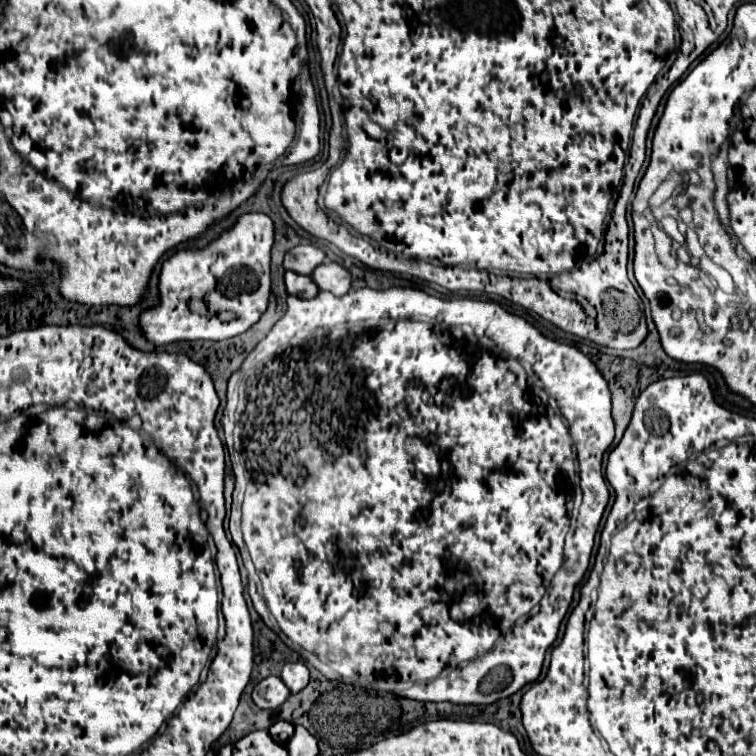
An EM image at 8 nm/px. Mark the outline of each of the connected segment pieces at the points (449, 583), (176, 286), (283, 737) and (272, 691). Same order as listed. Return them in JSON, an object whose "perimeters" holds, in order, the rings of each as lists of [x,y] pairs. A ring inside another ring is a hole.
{"perimeters":[[[[393,287],[391,290],[385,290],[385,292],[377,292],[377,290],[371,290],[371,288],[361,288],[361,290],[349,290],[341,298],[333,296],[331,292],[319,292],[311,300],[303,300],[299,296],[289,296],[287,298],[287,312],[285,312],[285,316],[267,334],[267,340],[261,340],[259,342],[259,346],[247,356],[244,363],[256,363],[257,366],[253,374],[247,374],[247,380],[245,380],[247,408],[243,408],[243,414],[241,414],[241,428],[243,428],[241,430],[243,450],[241,452],[245,456],[249,486],[245,490],[245,500],[243,500],[243,492],[239,492],[239,490],[233,492],[233,508],[231,508],[231,518],[229,518],[229,530],[231,530],[233,542],[237,544],[237,548],[241,552],[241,558],[243,558],[243,564],[247,568],[247,574],[249,574],[249,596],[253,600],[255,610],[263,618],[263,622],[271,630],[275,630],[290,649],[293,649],[298,654],[300,653],[299,655],[301,655],[306,663],[313,664],[325,677],[345,684],[367,688],[367,691],[395,692],[397,696],[419,700],[419,702],[445,702],[447,700],[447,702],[453,702],[453,704],[491,704],[495,700],[509,698],[511,694],[515,694],[517,690],[521,690],[525,684],[537,680],[537,676],[541,672],[541,666],[543,666],[545,652],[555,642],[559,624],[561,624],[561,620],[565,618],[565,614],[569,610],[573,600],[573,594],[575,594],[575,588],[583,580],[583,574],[587,572],[589,558],[591,558],[591,548],[593,548],[593,538],[595,538],[595,532],[599,528],[603,510],[605,510],[607,500],[609,500],[609,490],[607,490],[607,484],[605,484],[605,478],[603,478],[603,472],[601,472],[601,460],[603,460],[605,450],[613,442],[615,425],[613,418],[611,418],[611,392],[609,392],[609,386],[603,380],[601,372],[595,368],[595,364],[585,354],[581,354],[576,346],[561,343],[543,336],[527,320],[523,320],[521,316],[515,316],[515,314],[505,312],[495,302],[471,300],[471,297],[455,297],[454,299],[445,300],[430,296],[420,289],[410,287]],[[287,348],[291,348],[291,376],[295,376],[295,380],[291,380],[291,384],[287,384]],[[519,360],[529,362],[531,368],[533,368],[533,372],[535,372],[535,376],[543,382],[543,390],[549,396],[545,408],[539,408],[539,404],[533,400],[531,390],[529,390],[529,376],[523,370],[523,366],[519,364]],[[573,469],[576,471],[577,478],[575,483],[571,484],[567,470],[571,472]],[[575,486],[579,486],[581,492],[583,492],[583,504],[581,504],[581,512],[578,510],[578,514],[573,516],[571,510],[573,510],[573,489]],[[241,500],[243,500],[243,522],[241,522],[243,524],[243,532],[239,532],[239,520],[241,520],[241,516],[239,516],[239,504],[241,504]],[[535,606],[539,606],[539,612],[537,614],[531,614]],[[487,676],[489,676],[489,682],[481,682]]],[[[243,214],[223,238],[203,250],[177,252],[165,260],[159,282],[161,306],[145,310],[139,318],[145,338],[161,346],[179,340],[225,340],[247,332],[267,310],[273,236],[275,226],[267,214]]],[[[277,720],[277,722],[269,728],[269,734],[273,736],[275,742],[279,742],[279,744],[287,744],[287,740],[293,736],[293,726],[287,724],[285,720]]],[[[267,676],[261,680],[253,690],[253,702],[259,708],[277,708],[289,698],[291,690],[285,686],[285,682],[279,676]]]]}

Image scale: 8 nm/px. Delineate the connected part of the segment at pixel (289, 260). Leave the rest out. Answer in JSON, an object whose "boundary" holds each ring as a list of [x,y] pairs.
{"boundary":[[[305,244],[305,246],[295,246],[285,254],[283,266],[299,274],[311,274],[323,260],[325,260],[325,252],[319,246]]]}

